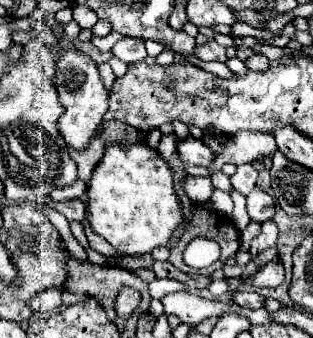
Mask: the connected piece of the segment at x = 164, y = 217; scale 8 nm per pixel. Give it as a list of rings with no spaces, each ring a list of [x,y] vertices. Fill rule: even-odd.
[[[145,143],[109,145],[87,185],[87,201],[93,231],[123,255],[145,255],[155,247],[169,245],[183,223],[181,201],[173,187],[173,169],[157,149]]]

